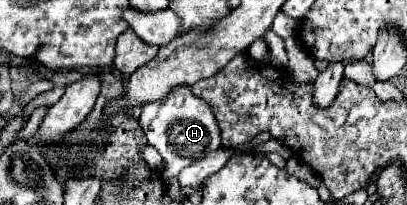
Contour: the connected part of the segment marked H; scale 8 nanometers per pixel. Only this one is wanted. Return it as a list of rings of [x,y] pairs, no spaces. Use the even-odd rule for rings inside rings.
[[[176,86],[174,90],[170,90],[166,98],[158,102],[148,102],[146,106],[142,106],[142,114],[138,122],[144,134],[148,136],[150,146],[154,146],[164,158],[164,164],[166,164],[164,182],[168,182],[172,176],[178,176],[182,168],[204,158],[208,152],[220,148],[218,122],[214,120],[214,114],[210,114],[210,106],[204,100],[196,98],[190,86]]]

